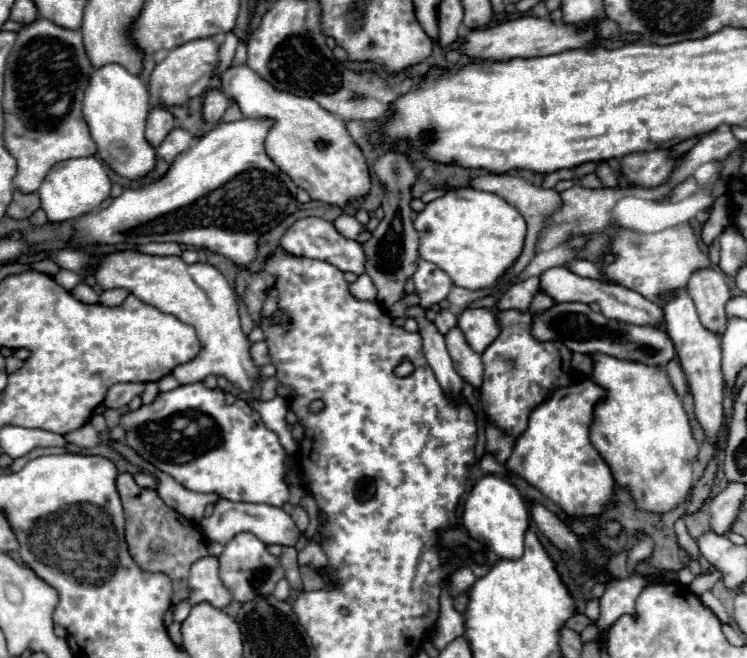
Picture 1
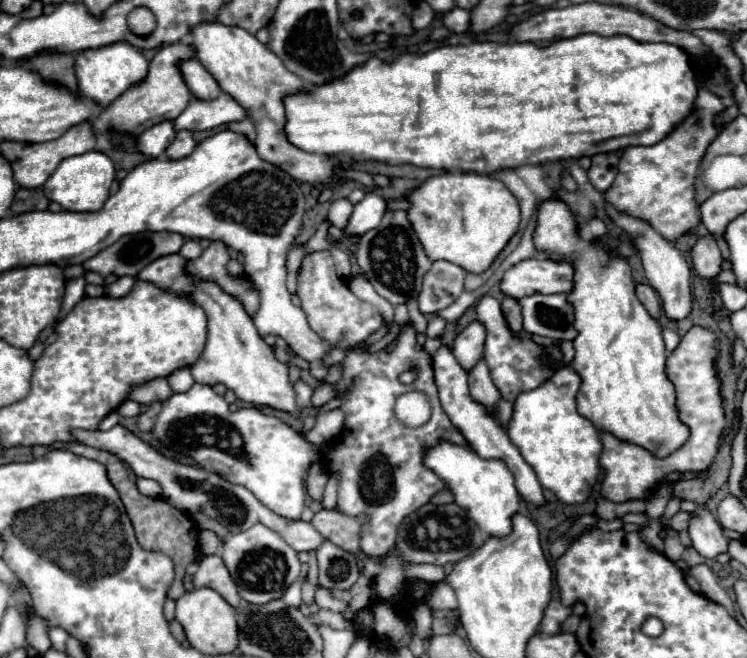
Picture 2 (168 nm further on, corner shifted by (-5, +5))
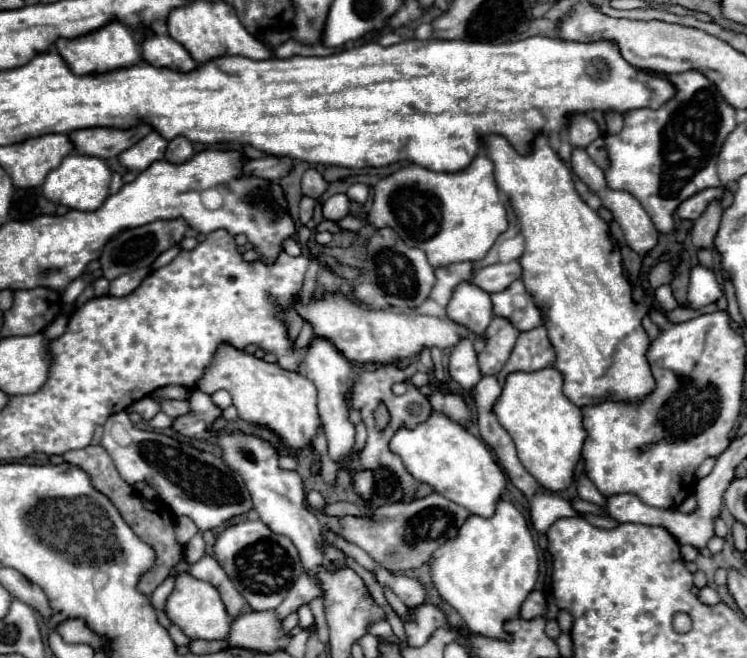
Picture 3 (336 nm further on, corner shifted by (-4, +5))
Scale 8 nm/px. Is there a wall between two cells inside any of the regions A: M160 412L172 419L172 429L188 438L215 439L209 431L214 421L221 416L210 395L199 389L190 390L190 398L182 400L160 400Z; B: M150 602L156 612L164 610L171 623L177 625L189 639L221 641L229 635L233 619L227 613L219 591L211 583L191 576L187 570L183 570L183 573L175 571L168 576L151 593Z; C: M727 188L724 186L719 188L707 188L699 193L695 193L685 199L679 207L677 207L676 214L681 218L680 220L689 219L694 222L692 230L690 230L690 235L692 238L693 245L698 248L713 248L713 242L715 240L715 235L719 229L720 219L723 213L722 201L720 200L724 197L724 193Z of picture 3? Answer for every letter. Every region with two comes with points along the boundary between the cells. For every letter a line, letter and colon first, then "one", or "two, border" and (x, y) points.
A: two, border (188, 399), (187, 402), (190, 409), (185, 414), (177, 416), (172, 420)
B: two, border (174, 574), (172, 588), (164, 600), (164, 609)
C: two, border (720, 198), (716, 197), (693, 221)

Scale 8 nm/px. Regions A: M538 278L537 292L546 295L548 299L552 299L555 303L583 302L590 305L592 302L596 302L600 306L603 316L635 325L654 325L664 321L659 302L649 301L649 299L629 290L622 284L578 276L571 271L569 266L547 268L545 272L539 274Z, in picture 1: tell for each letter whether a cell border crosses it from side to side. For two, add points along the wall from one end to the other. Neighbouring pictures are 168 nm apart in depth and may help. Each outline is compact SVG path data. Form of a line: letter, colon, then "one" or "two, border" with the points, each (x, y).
A: one

